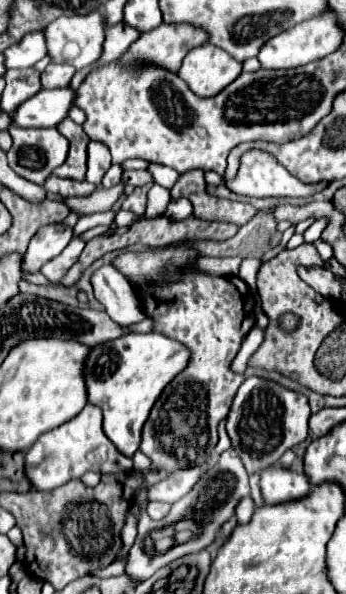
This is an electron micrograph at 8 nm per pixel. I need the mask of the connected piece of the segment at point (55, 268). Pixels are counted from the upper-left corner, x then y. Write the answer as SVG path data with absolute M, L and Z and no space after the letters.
M73 237L71 243L69 243L57 257L53 257L49 263L43 265L41 273L43 273L51 283L59 283L59 281L65 277L65 273L69 271L69 267L77 261L77 257L81 255L83 247L85 247L85 241Z

